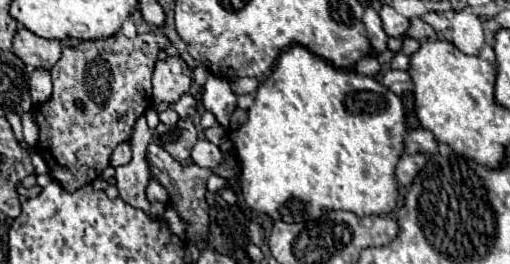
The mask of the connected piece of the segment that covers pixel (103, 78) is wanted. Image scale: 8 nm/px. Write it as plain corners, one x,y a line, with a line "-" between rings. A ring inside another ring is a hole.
142,33
134,39
126,39
120,35
96,41
80,41
76,47
64,47
60,61
50,71
52,75
52,97
48,103
36,107
36,123
40,127
40,139
36,151
48,163
52,177
62,183
68,191
84,187
92,183
100,173
108,167
110,155
118,143
130,139
134,123
140,115
148,111
152,105
152,71
156,63
158,51
170,45
168,37
162,33
-
82,99
86,111
76,111
74,101

